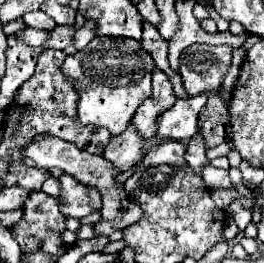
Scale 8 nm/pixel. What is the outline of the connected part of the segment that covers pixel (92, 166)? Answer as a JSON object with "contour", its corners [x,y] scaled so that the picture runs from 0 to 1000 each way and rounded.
{"contour":[[[159,510],[144,517],[106,563],[98,563],[98,601],[91,601],[91,624],[106,631],[144,631],[144,639],[227,639],[242,646],[250,662],[280,669],[288,684],[364,715],[386,745],[386,837],[356,859],[371,897],[417,897],[424,882],[439,875],[470,875],[477,859],[523,844],[523,829],[538,829],[538,791],[523,791],[515,768],[492,776],[492,753],[485,738],[470,730],[470,700],[455,700],[439,684],[439,669],[455,662],[455,646],[432,646],[432,631],[417,616],[402,616],[394,593],[364,593],[364,586],[341,586],[326,570],[303,570],[295,555],[280,555],[273,540],[250,540],[250,532],[227,532],[227,525],[205,525],[205,517],[182,517],[182,510]]]}

